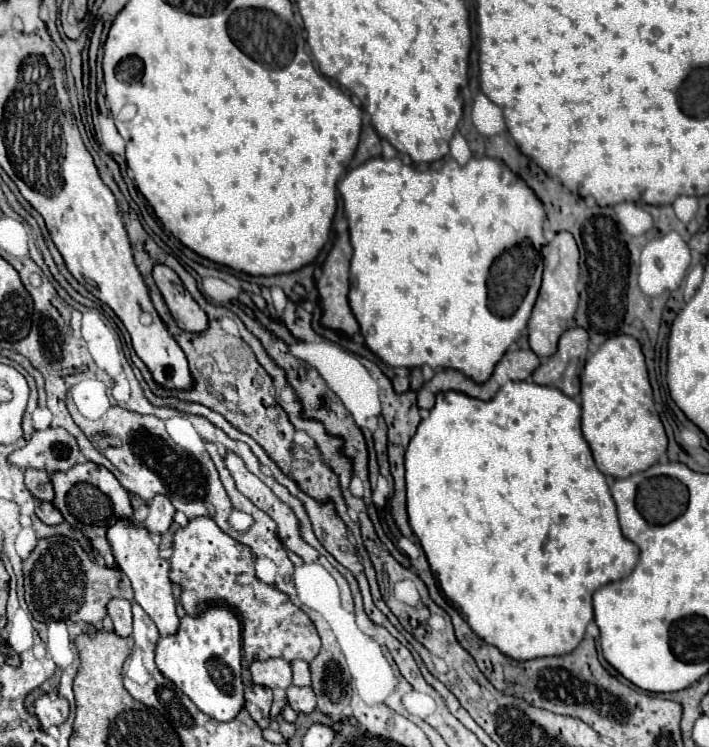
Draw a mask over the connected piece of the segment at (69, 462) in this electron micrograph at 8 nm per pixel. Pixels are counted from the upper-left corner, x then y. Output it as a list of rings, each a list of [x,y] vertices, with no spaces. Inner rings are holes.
[[[61,427],[35,431],[25,447],[11,453],[7,461],[21,469],[43,469],[47,473],[69,471],[79,457],[79,447],[73,435]]]

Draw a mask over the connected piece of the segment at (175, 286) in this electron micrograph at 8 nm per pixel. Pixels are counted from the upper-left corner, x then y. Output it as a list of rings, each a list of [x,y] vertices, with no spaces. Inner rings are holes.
[[[155,265],[153,279],[173,315],[179,329],[189,333],[203,333],[207,329],[207,315],[205,311],[193,301],[193,297],[183,287],[181,279],[173,269],[167,265]]]

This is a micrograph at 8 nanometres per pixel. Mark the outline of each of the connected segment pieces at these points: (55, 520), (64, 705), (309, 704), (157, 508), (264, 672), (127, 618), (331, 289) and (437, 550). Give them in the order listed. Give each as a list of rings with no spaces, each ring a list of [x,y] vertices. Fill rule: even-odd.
[[[37,501],[35,515],[37,515],[45,525],[59,525],[59,523],[63,523],[63,517],[61,517],[59,509],[55,509],[55,507],[53,507],[51,503],[47,503],[47,501]]]
[[[41,695],[37,701],[35,701],[35,713],[37,713],[37,719],[43,727],[43,731],[47,731],[51,725],[63,725],[67,715],[69,715],[69,703],[59,697],[59,695]]]
[[[289,687],[287,703],[297,713],[311,713],[315,709],[315,693],[311,687]]]
[[[157,495],[151,503],[149,503],[149,515],[147,515],[147,531],[153,535],[163,535],[169,531],[171,523],[173,523],[173,515],[175,509],[171,505],[171,501],[163,495]]]
[[[283,659],[253,661],[249,671],[255,685],[263,685],[269,689],[275,689],[275,687],[287,689],[291,685],[291,665]]]
[[[111,599],[107,603],[107,613],[113,619],[115,633],[119,637],[129,637],[131,635],[131,603],[127,599]]]
[[[343,233],[337,237],[327,261],[323,265],[323,275],[317,281],[317,291],[323,307],[321,325],[345,335],[359,333],[359,325],[349,309],[347,291],[349,291],[349,259],[351,245],[349,235]]]
[[[509,381],[491,401],[479,401],[457,391],[439,393],[435,407],[429,411],[429,417],[419,423],[417,433],[405,451],[405,483],[409,525],[425,551],[431,573],[435,575],[441,591],[457,605],[461,617],[479,637],[483,637],[483,641],[495,645],[503,655],[509,655],[517,661],[529,661],[547,655],[561,657],[571,653],[581,643],[585,629],[593,619],[593,591],[607,583],[625,579],[639,559],[639,549],[621,533],[615,501],[609,493],[605,475],[595,467],[591,449],[581,433],[581,409],[571,397],[563,395],[555,387],[543,387],[527,381]]]

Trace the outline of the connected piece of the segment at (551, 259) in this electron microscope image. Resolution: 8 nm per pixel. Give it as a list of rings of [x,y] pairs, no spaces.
[[[565,231],[557,233],[555,239],[543,249],[543,285],[539,289],[539,297],[527,325],[529,347],[541,359],[551,357],[555,353],[561,333],[565,333],[573,323],[573,315],[579,301],[579,293],[575,289],[577,279],[579,279],[577,243],[571,233],[565,233]]]

